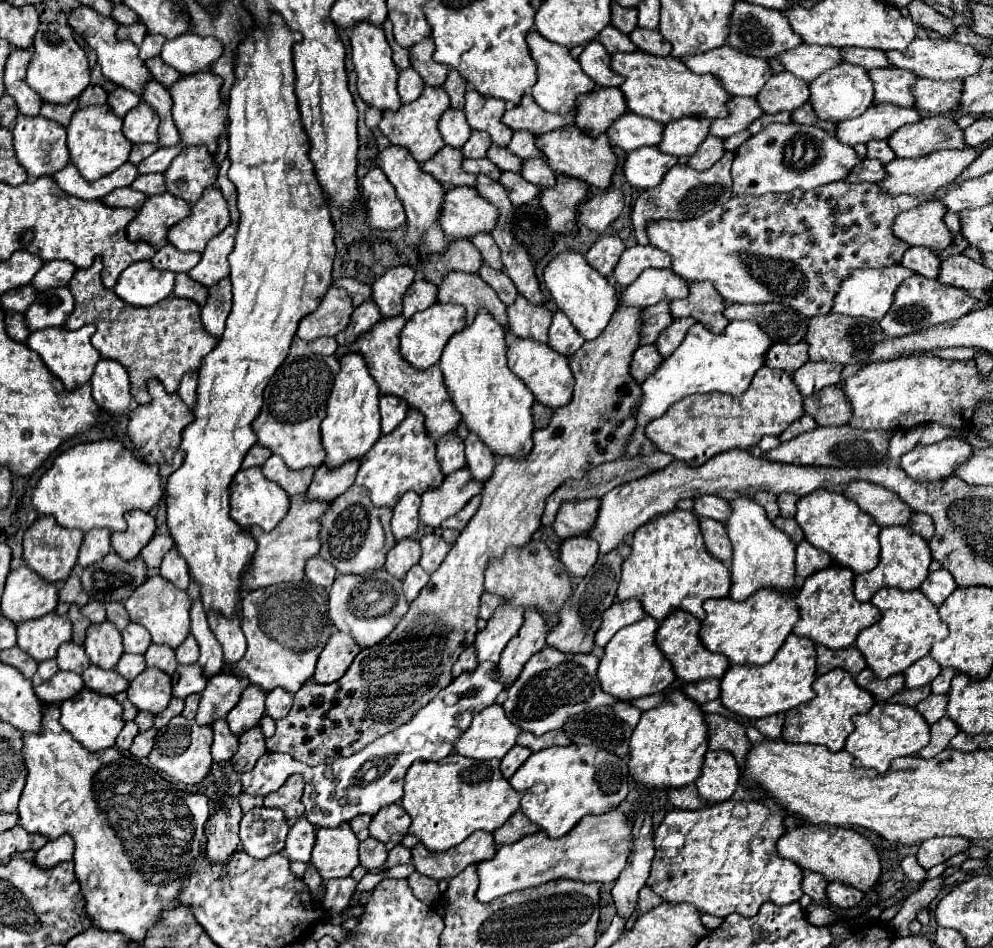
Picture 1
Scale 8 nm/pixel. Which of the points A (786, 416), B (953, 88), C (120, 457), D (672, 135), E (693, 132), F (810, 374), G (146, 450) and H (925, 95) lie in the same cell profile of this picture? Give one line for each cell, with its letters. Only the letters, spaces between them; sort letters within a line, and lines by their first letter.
A
B H
C
D E
F
G

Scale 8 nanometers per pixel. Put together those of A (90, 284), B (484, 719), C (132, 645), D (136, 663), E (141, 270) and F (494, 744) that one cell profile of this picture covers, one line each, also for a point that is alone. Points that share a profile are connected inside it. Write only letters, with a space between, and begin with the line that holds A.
A
B F
C
D
E

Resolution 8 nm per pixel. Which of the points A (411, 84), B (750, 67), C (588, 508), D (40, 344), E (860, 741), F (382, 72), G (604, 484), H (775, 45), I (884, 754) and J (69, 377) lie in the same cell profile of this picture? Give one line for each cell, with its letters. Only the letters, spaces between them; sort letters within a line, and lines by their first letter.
A
B
C
D J
E I
F
G
H

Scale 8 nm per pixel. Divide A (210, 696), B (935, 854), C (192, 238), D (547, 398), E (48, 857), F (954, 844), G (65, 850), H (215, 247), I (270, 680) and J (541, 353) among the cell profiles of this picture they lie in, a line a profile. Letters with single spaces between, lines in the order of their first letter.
A
B F
C
D J
E G
H
I

